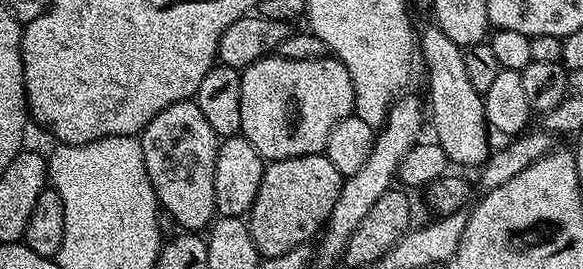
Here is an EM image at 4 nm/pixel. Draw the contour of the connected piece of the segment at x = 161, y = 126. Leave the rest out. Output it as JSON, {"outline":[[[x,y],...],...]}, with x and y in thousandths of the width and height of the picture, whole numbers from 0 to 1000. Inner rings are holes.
{"outline":[[[334,368],[285,394],[238,494],[250,647],[264,691],[268,755],[304,833],[304,851],[336,870],[355,851],[372,799],[367,751],[367,602],[374,509],[360,483]]]}

